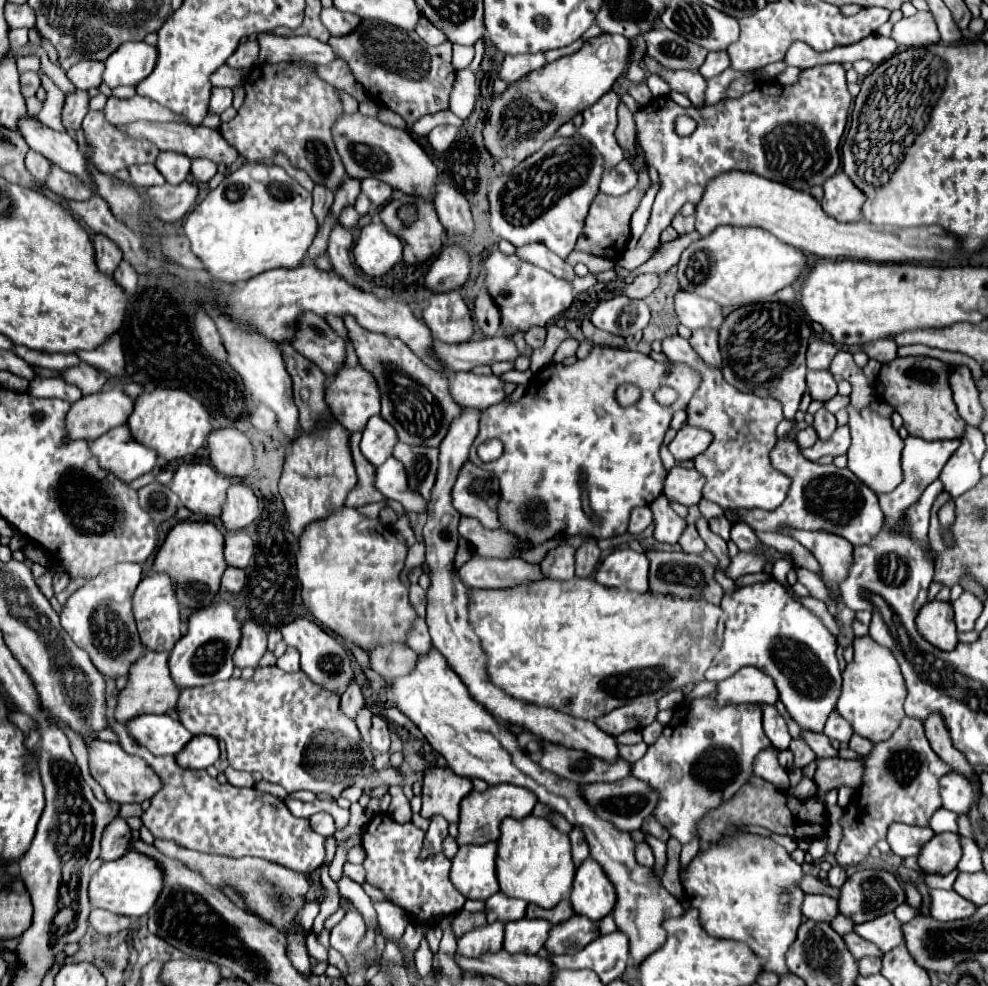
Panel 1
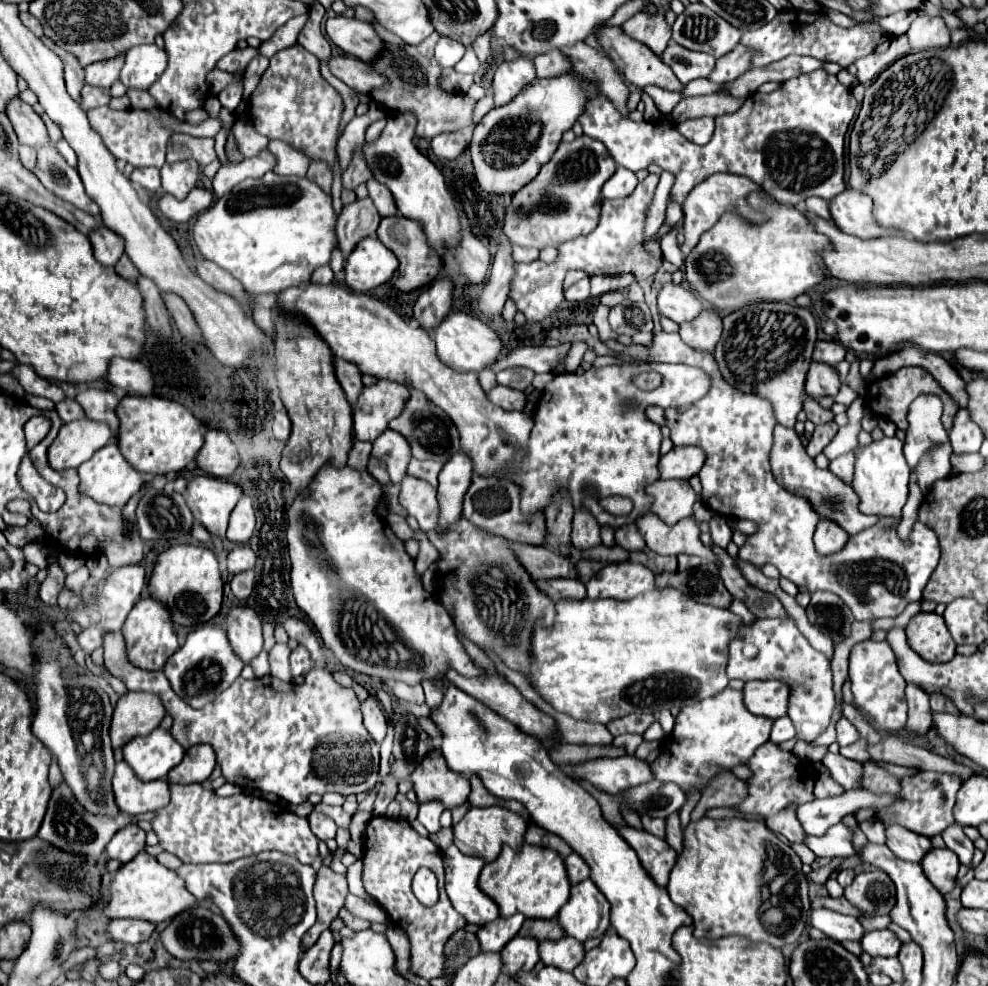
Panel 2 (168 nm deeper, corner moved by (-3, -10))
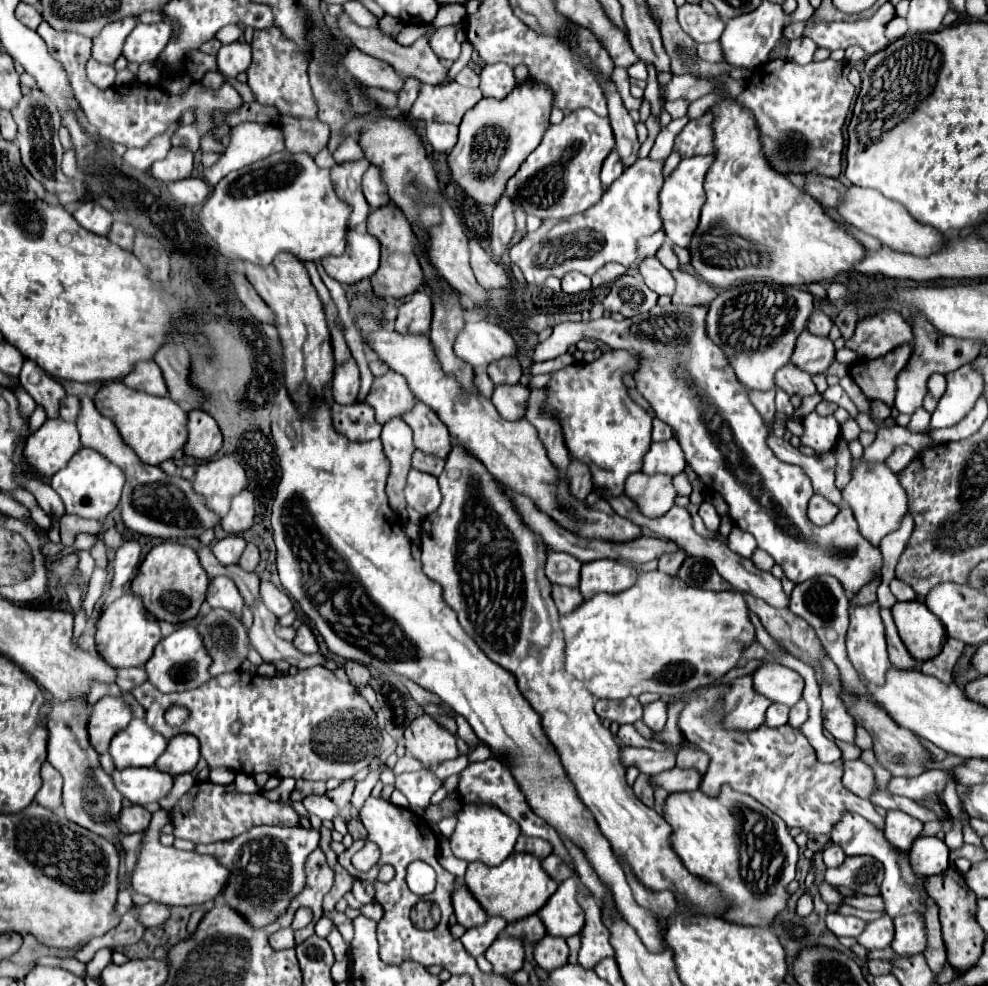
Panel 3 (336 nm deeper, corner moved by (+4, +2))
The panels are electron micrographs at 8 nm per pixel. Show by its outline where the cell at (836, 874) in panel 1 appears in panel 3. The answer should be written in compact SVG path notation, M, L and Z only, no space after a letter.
M830 844L822 854L824 854L826 868L836 868L836 866L840 866L846 860L846 854L842 852L842 848L838 844Z

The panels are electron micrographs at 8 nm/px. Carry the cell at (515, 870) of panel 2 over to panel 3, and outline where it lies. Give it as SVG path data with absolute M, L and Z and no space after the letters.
M516 852L508 856L500 866L492 868L482 862L470 862L464 880L470 892L486 910L486 914L502 916L506 918L506 922L514 922L528 914L536 914L558 888L558 882L554 882L554 878L542 868L542 860L528 852Z

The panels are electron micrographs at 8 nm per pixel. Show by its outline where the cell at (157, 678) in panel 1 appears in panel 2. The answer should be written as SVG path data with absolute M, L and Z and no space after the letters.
M129 692L115 704L109 736L113 750L125 746L131 738L147 736L163 720L163 704L153 694Z

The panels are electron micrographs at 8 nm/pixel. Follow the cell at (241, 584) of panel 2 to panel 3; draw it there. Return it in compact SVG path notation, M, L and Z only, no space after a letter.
M248 544L242 558L240 558L240 562L238 562L238 566L244 568L246 572L252 572L258 566L258 560L260 560L260 552L258 552L256 544Z

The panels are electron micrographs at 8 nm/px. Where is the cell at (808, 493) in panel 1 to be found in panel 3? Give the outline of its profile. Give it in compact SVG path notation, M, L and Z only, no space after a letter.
M750 390L750 400L756 406L756 410L760 412L760 416L764 418L764 424L768 428L772 428L772 420L776 414L776 406L774 406L774 390L768 392L760 392L760 390Z

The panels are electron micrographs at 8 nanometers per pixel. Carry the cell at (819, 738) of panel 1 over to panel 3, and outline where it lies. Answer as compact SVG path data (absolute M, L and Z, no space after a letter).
M844 760L842 784L860 798L868 798L876 788L874 772L862 760Z

